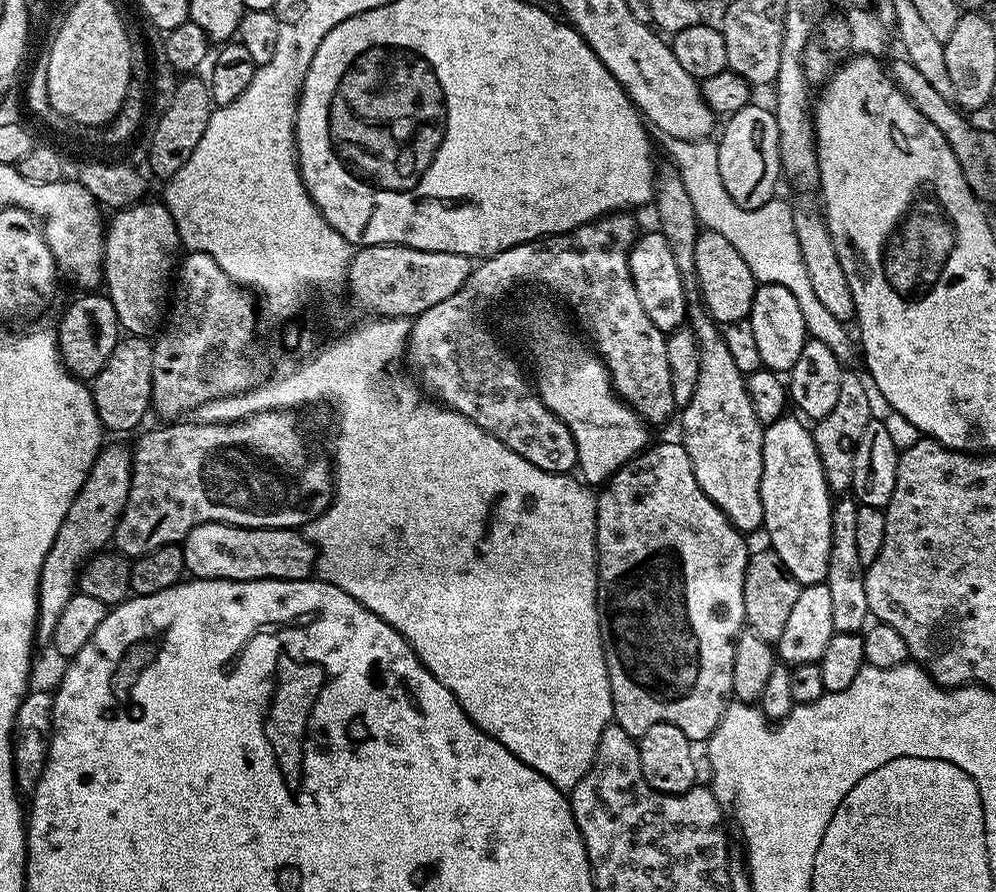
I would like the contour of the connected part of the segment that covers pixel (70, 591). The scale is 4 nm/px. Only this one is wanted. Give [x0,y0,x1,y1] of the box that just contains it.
[34,443,132,642]

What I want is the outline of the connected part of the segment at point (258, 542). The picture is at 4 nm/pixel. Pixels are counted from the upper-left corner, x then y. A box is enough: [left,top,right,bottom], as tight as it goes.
[182,524,316,580]

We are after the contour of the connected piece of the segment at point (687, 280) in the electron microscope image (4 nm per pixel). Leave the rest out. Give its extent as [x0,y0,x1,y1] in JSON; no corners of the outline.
[654,170,765,534]

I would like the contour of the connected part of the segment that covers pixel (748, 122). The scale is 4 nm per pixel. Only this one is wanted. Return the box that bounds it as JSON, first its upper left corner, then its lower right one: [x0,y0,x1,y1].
[718,102,781,210]

